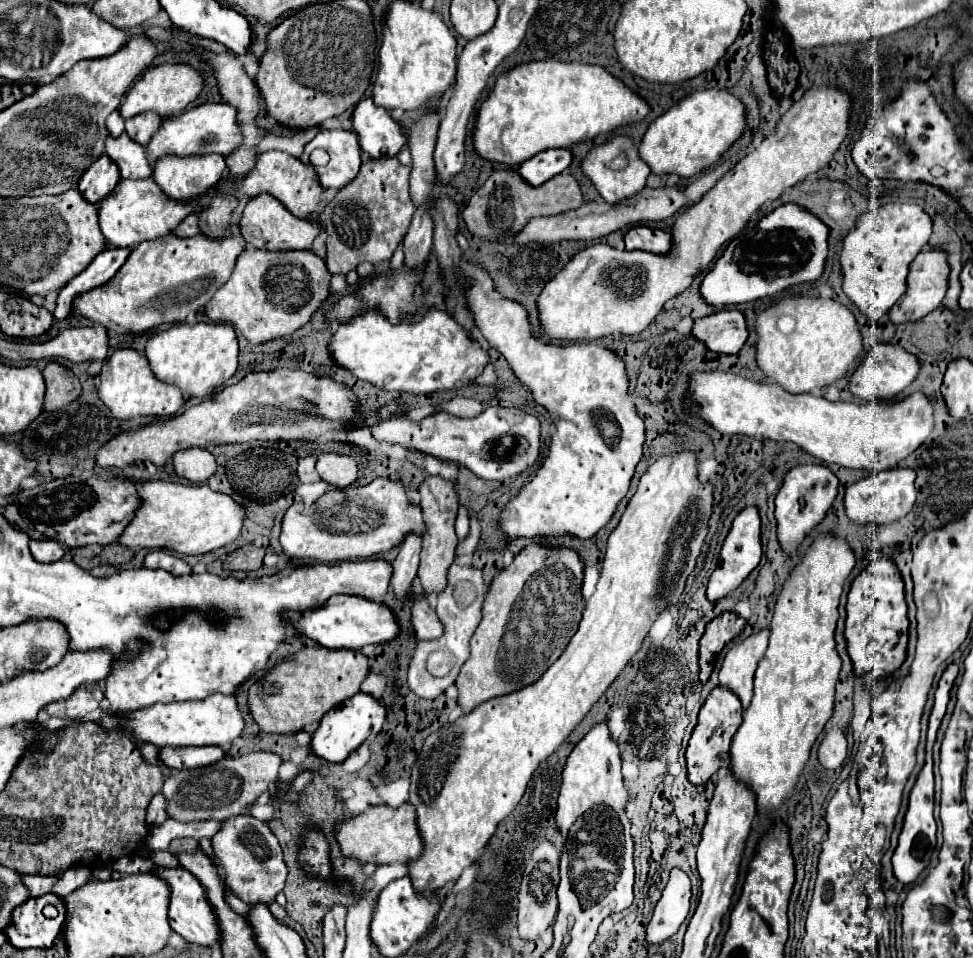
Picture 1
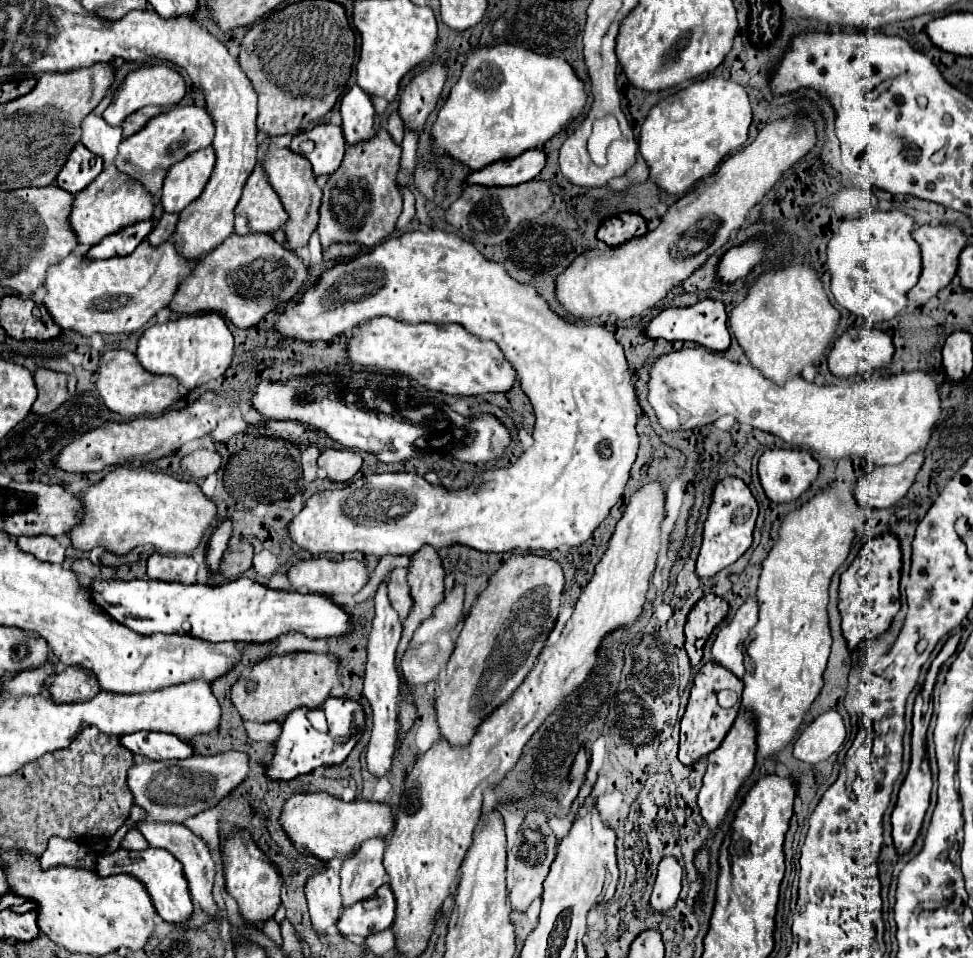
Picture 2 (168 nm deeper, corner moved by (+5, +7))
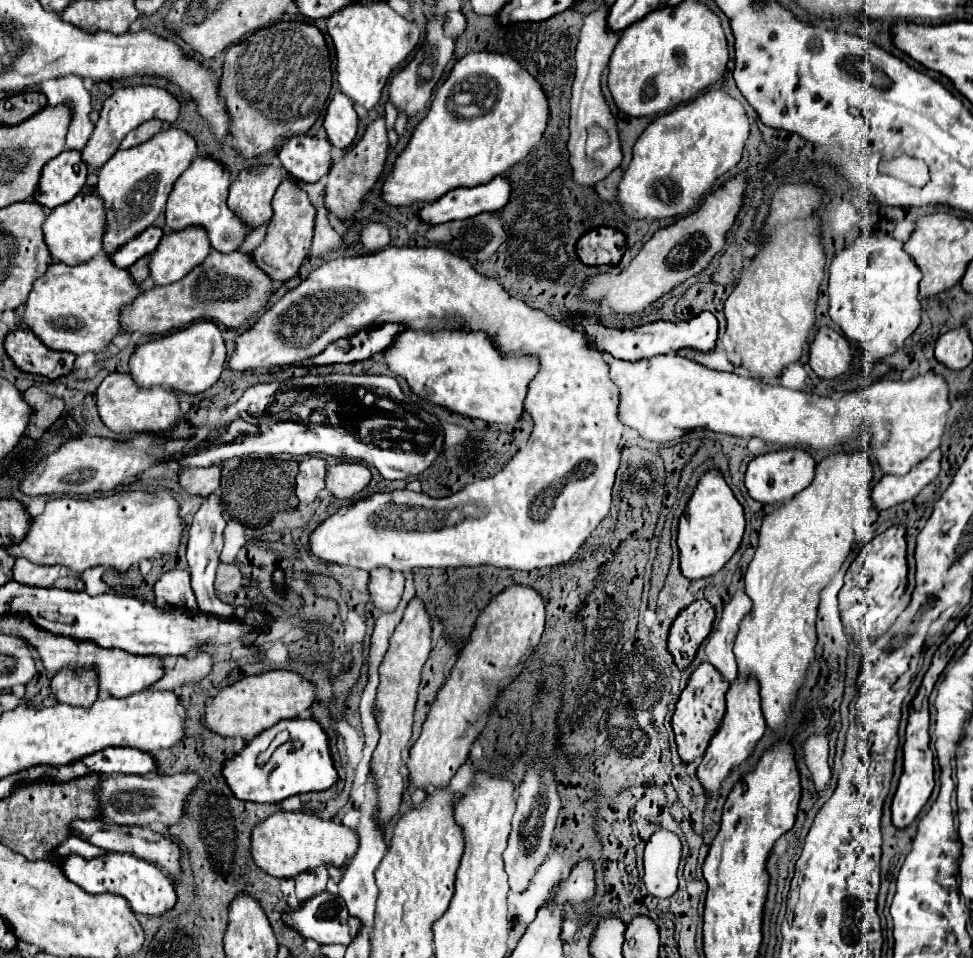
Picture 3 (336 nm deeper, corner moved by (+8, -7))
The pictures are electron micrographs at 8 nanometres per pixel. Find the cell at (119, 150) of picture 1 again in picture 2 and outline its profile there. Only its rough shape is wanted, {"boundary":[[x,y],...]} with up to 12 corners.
{"boundary":[[91,112],[81,122],[81,144],[113,164],[121,128]]}

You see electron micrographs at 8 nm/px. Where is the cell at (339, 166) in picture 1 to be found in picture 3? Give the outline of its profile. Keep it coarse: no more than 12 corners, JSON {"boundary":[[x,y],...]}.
{"boundary":[[294,136],[278,152],[302,182],[318,182],[332,166],[326,138]]}

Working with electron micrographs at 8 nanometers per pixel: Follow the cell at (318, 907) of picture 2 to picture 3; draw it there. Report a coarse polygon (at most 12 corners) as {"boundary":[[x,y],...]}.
{"boundary":[[306,872],[296,876],[300,902],[326,892],[328,872]]}

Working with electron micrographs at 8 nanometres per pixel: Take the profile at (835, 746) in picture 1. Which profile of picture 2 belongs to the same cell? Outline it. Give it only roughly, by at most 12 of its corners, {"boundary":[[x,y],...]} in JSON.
{"boundary":[[837,712],[817,716],[797,738],[793,756],[817,764],[845,740]]}

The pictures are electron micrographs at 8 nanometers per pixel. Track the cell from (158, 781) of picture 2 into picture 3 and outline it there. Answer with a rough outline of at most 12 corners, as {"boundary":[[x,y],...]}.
{"boundary":[[196,772],[106,776],[104,822],[178,824]]}

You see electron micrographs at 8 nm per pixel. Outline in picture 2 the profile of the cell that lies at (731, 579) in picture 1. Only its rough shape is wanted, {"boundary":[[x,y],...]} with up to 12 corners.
{"boundary":[[719,480],[703,522],[697,574],[715,576],[753,542],[757,502]]}

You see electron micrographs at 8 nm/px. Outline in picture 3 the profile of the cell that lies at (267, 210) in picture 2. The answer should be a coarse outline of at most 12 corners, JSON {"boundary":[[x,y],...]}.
{"boundary":[[272,166],[242,170],[228,208],[256,230],[274,216],[282,176]]}

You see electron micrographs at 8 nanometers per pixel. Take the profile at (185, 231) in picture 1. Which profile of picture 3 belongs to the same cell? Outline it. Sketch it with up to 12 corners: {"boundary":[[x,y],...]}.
{"boundary":[[150,256],[140,258],[130,266],[136,282],[144,282],[150,274]]}

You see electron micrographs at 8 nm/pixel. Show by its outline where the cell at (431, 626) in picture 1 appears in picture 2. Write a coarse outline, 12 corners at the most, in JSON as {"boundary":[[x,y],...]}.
{"boundary":[[395,568],[387,580],[387,594],[399,618],[411,610],[407,568]]}

